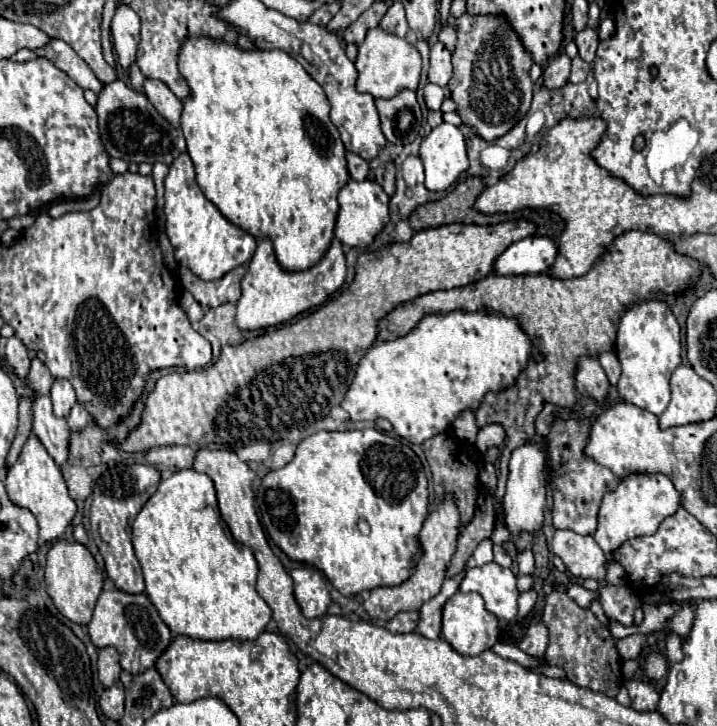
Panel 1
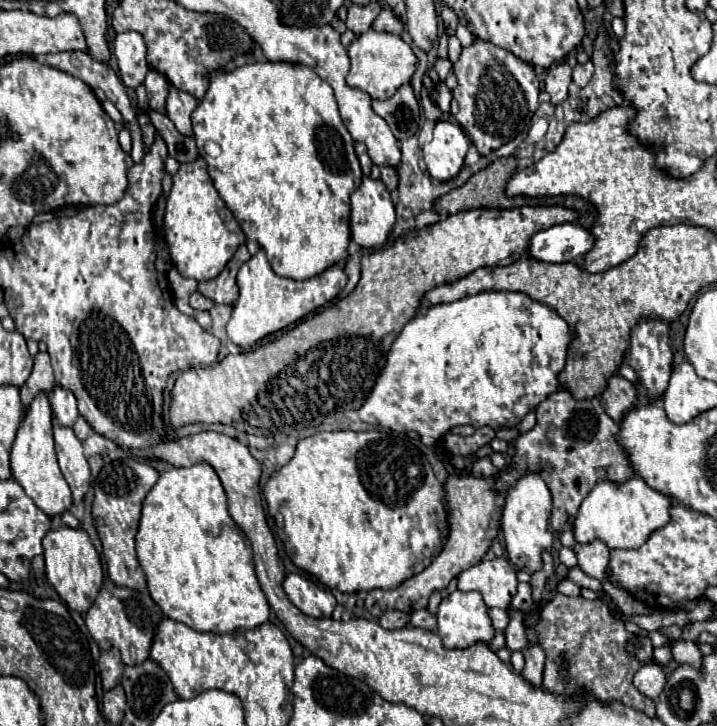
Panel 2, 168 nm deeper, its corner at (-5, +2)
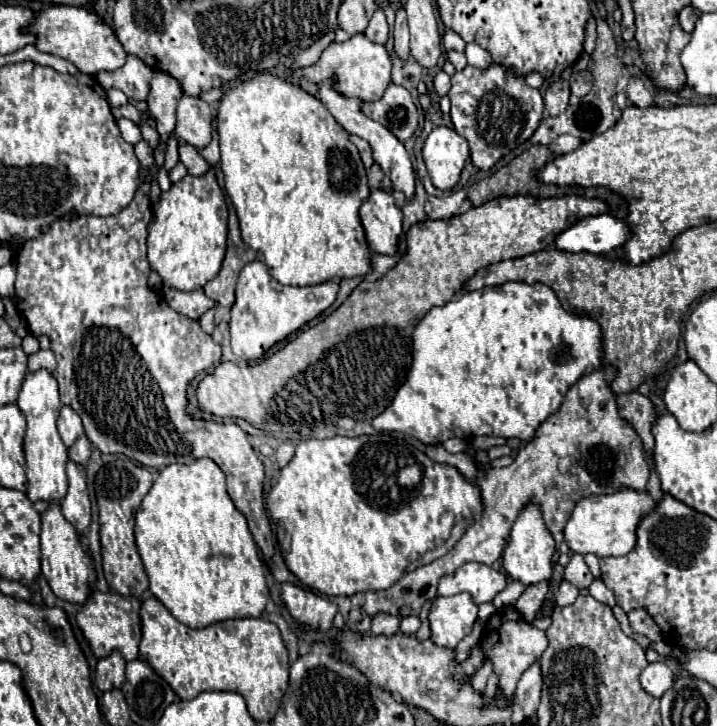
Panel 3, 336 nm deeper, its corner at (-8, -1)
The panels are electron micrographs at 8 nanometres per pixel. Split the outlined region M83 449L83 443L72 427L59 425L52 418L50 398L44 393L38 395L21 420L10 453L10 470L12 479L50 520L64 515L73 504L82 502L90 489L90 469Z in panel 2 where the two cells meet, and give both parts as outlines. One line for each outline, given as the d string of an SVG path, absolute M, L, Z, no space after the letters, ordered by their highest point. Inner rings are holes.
M41 393L25 412L10 453L12 479L21 485L25 493L50 520L64 515L74 504L70 487L58 465L52 435L52 420L50 398Z
M52 420L52 435L61 474L72 492L74 504L82 502L92 483L83 443L72 427L64 427Z

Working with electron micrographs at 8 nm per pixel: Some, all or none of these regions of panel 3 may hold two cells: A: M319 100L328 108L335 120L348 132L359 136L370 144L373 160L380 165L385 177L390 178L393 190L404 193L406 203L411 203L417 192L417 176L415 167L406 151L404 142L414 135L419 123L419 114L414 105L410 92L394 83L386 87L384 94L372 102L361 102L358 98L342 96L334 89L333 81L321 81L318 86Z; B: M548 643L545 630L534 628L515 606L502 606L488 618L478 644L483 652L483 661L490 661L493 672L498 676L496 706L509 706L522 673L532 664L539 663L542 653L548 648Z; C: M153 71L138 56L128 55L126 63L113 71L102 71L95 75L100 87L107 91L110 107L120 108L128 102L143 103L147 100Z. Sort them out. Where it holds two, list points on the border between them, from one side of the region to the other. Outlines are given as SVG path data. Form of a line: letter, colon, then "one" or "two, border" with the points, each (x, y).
A: two, border (362, 103), (360, 108), (366, 115), (389, 129), (403, 143)
B: one
C: two, border (106, 90), (115, 87), (129, 100)

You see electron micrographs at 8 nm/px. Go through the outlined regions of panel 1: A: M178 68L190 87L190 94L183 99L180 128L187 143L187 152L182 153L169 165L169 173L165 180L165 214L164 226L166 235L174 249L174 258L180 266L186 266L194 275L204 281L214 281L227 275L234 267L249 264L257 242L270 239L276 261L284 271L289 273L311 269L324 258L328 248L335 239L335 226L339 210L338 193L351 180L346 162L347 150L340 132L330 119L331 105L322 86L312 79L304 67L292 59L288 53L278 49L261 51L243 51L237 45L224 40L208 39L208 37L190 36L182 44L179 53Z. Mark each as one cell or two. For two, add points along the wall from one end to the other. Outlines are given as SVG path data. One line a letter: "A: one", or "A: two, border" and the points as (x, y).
A: two, border (187, 151), (201, 192), (232, 223), (251, 234), (257, 241)

